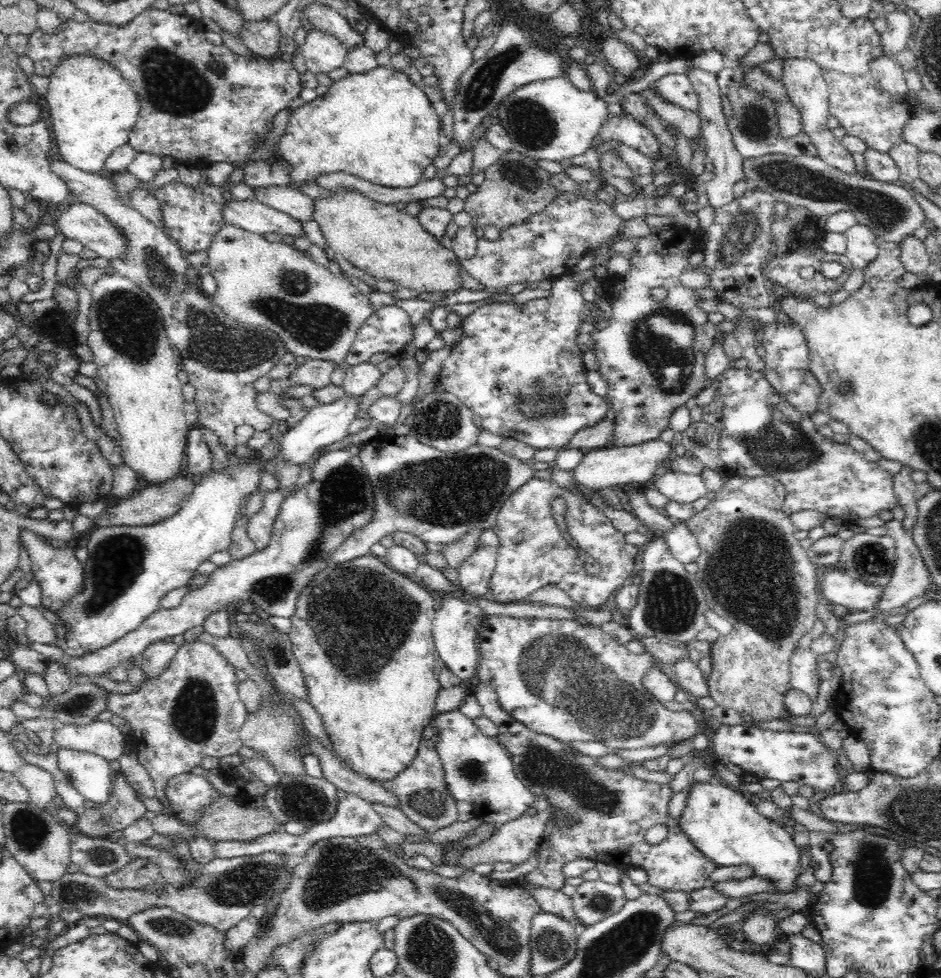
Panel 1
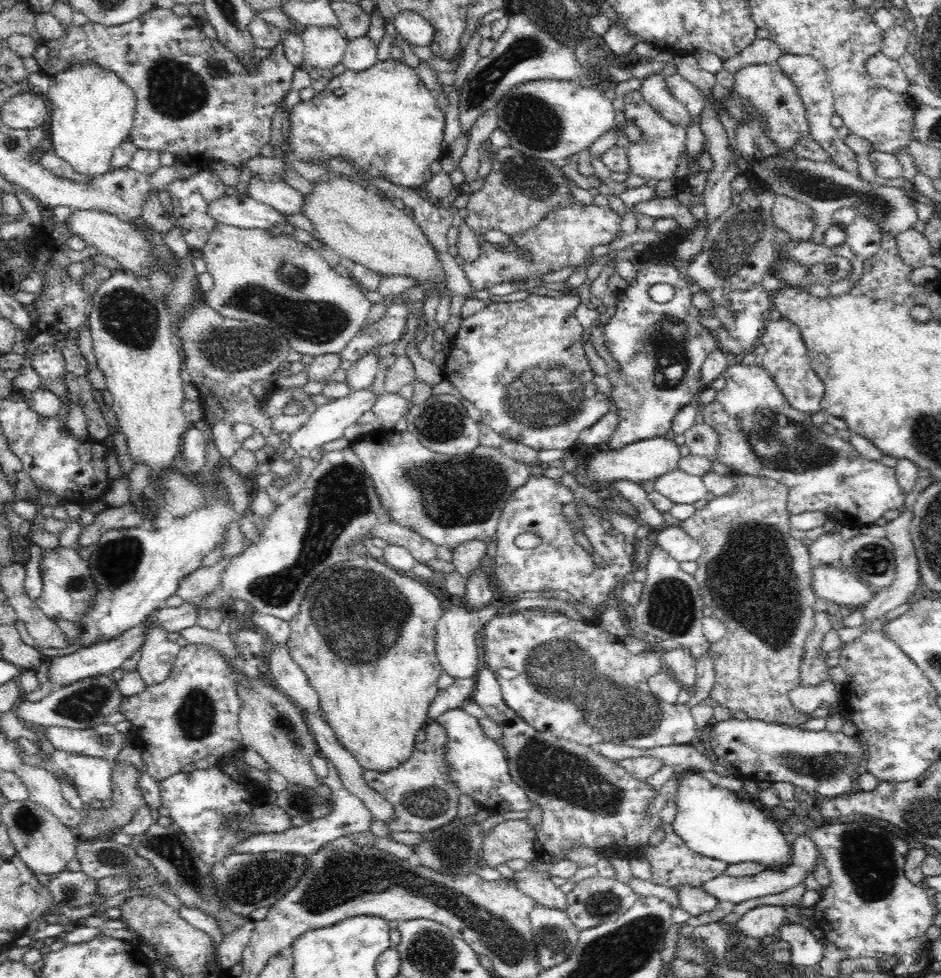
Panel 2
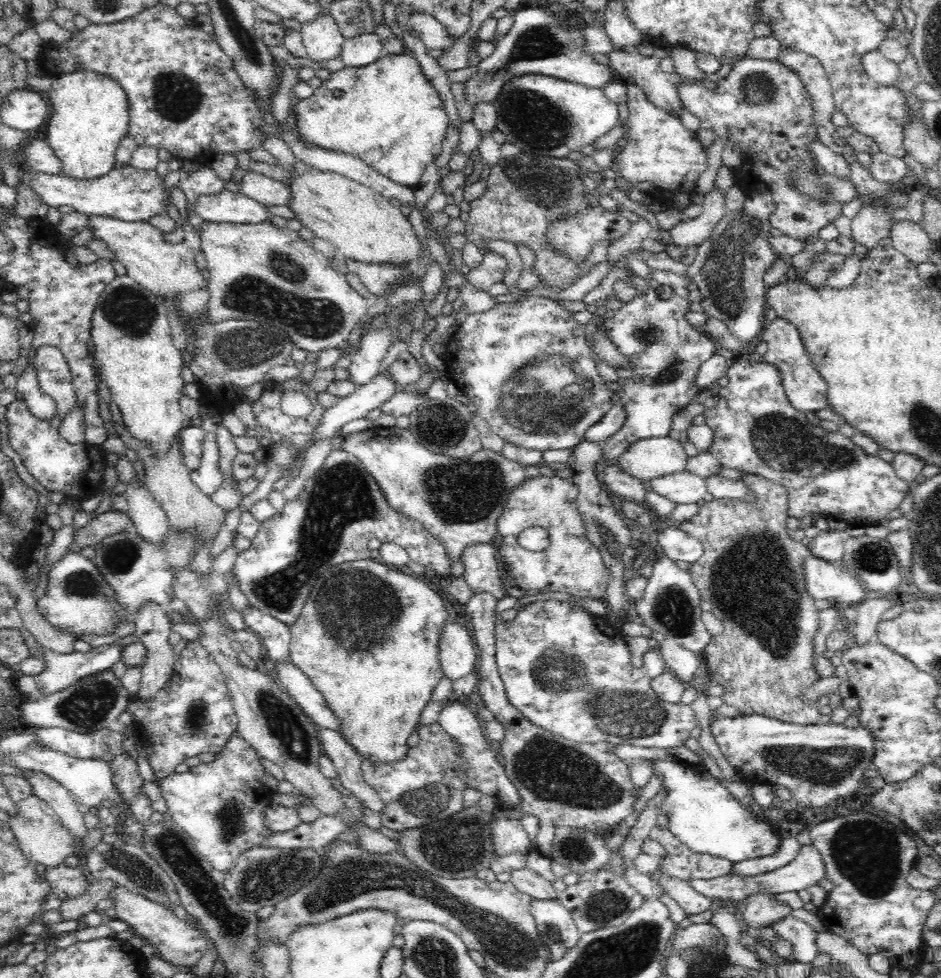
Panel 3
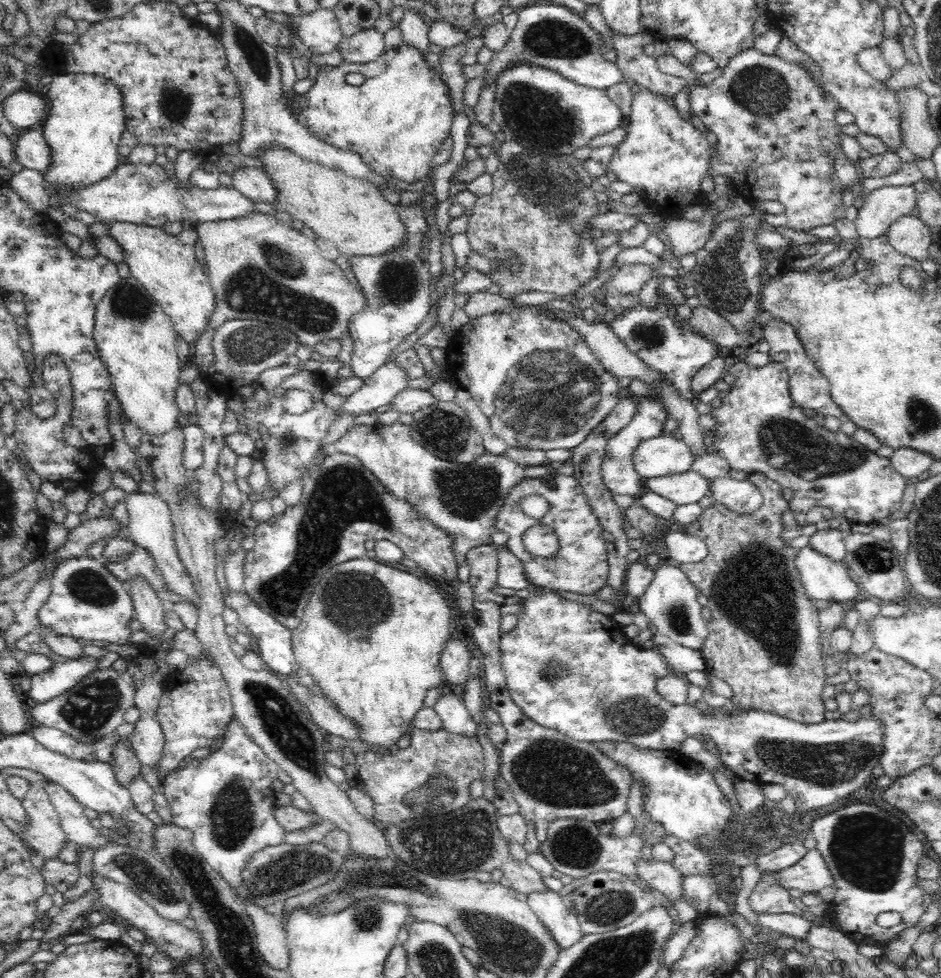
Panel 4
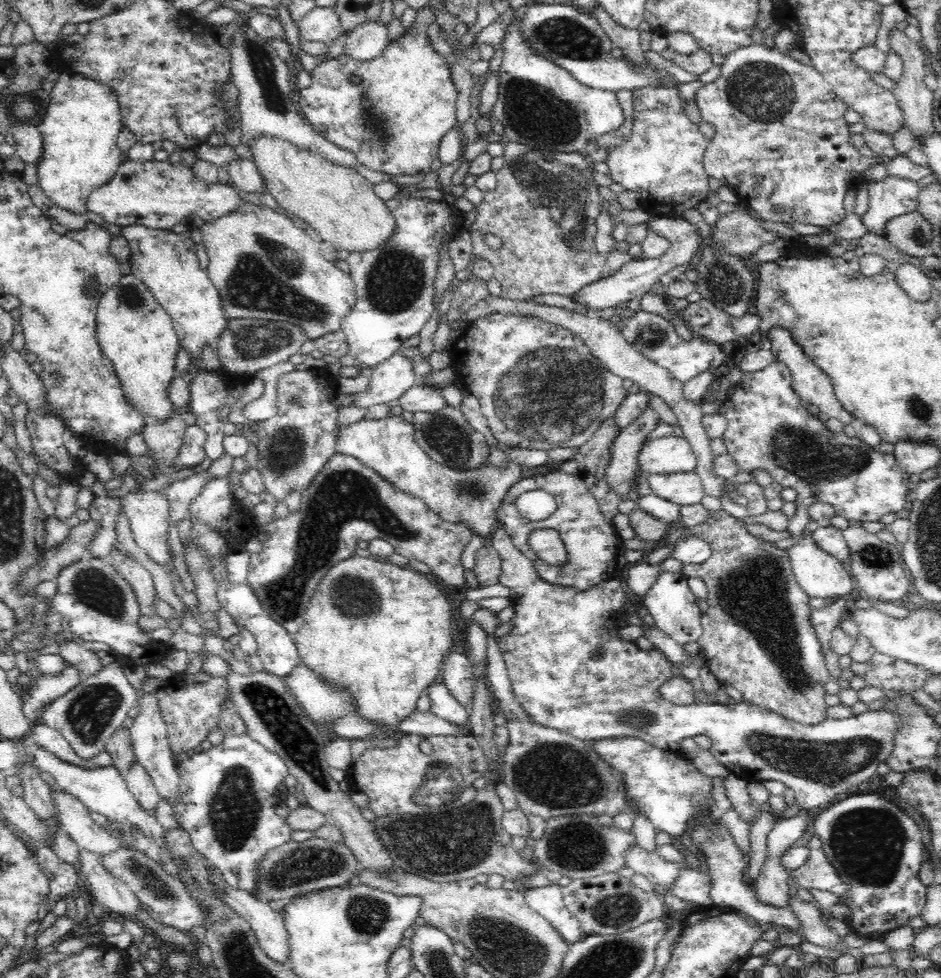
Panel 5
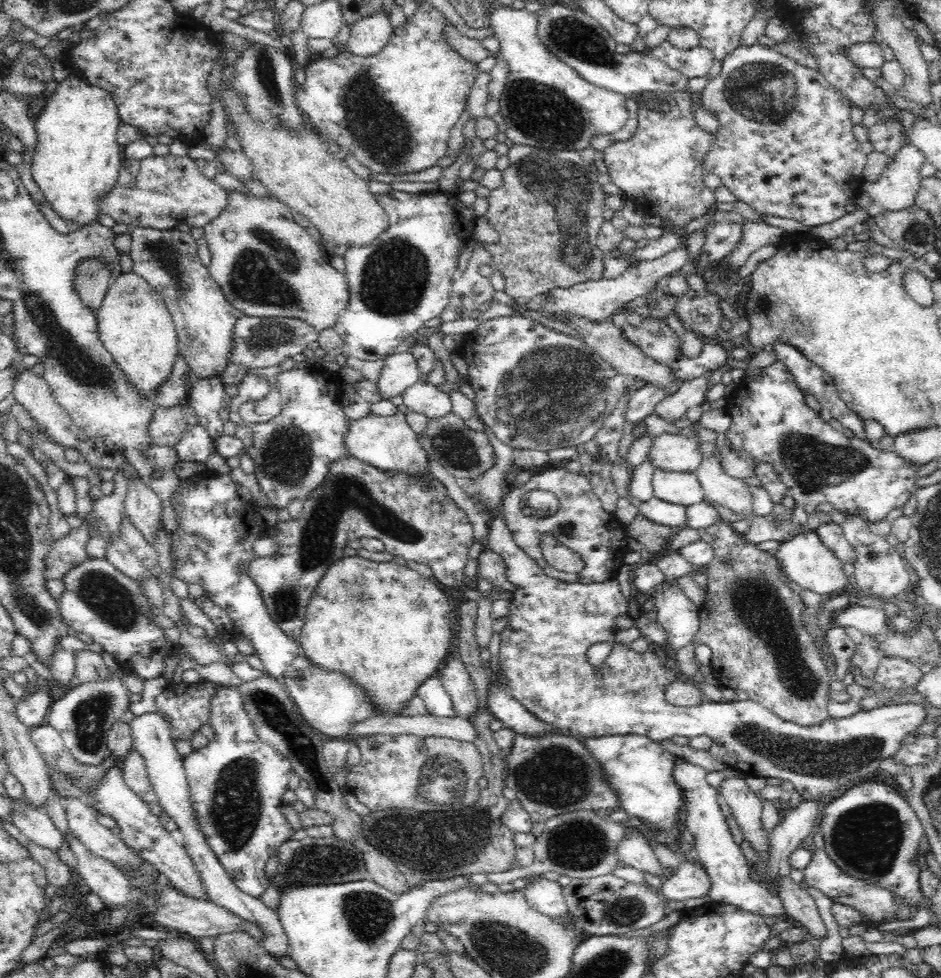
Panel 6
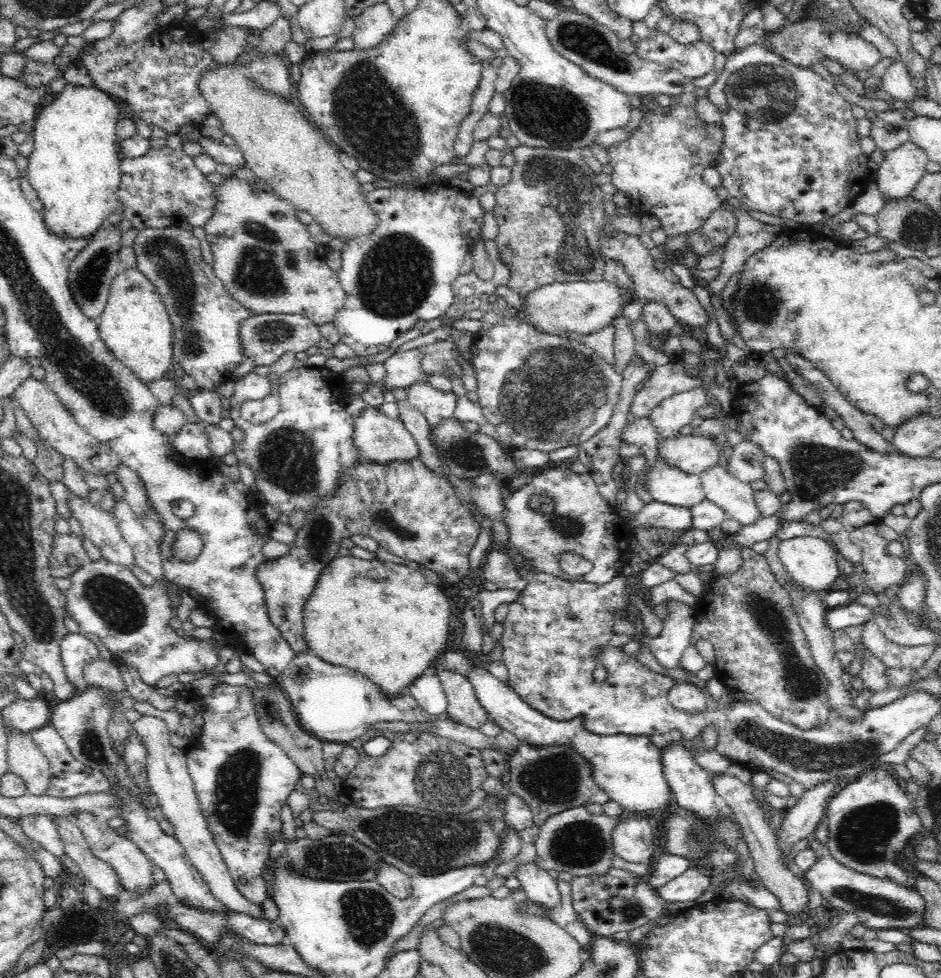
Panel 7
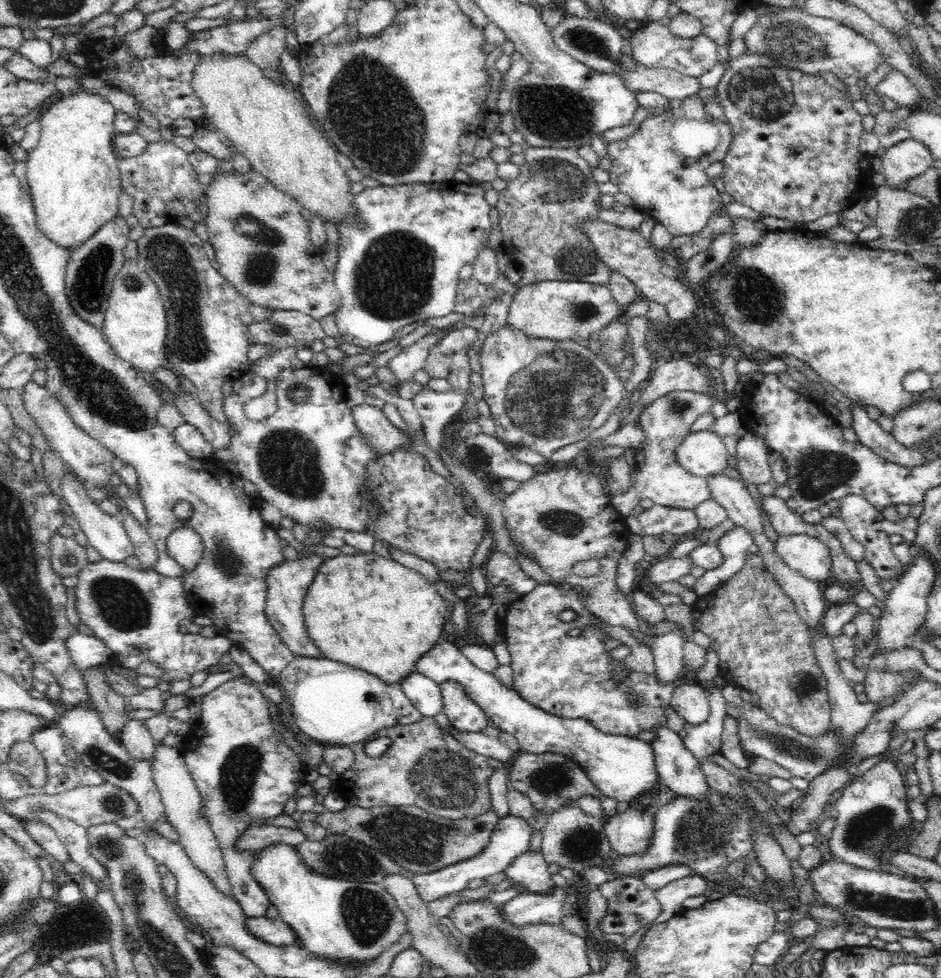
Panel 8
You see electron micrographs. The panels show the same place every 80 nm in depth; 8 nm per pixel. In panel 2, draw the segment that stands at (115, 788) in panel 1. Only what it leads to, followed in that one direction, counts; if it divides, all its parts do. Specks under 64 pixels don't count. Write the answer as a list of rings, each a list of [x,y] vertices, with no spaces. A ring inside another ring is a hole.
[[[112,762],[113,794],[110,803],[97,805],[88,811],[88,817],[84,818],[76,830],[78,839],[94,841],[99,834],[116,826],[124,828],[135,816],[139,806],[146,805],[145,798],[139,788],[139,771],[136,766],[122,762]]]

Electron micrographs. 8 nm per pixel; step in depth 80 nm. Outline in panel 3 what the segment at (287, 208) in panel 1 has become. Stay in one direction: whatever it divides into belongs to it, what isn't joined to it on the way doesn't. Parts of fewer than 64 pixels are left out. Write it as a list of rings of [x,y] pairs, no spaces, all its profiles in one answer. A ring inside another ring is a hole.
[[[248,170],[238,174],[236,179],[240,192],[260,204],[268,206],[289,206],[291,194],[286,184]]]

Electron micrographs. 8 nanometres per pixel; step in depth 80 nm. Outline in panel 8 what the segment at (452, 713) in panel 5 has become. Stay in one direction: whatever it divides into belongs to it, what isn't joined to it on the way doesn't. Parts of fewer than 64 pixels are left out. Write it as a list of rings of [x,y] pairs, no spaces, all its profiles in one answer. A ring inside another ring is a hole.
[[[412,671],[399,682],[399,685],[408,701],[424,717],[434,717],[443,712],[444,704],[439,684],[431,678]]]

